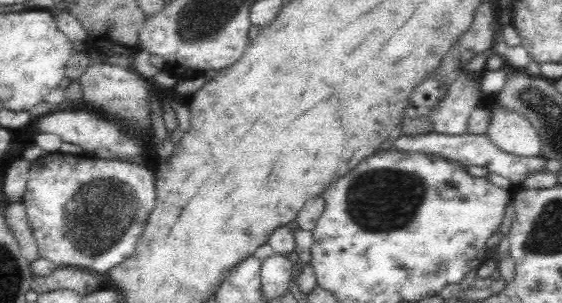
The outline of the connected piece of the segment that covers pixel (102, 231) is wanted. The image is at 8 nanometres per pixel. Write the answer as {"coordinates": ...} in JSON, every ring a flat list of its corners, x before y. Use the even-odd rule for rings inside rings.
{"coordinates":[[63,152,47,153,38,156,34,161,30,161,29,178,26,185,26,191,22,196,22,203,25,206,30,228,33,230,40,258,45,258,57,266,80,267,80,269,92,269,98,273,104,273,112,269,115,265,130,258,136,250,137,244,143,237,143,231,146,228,147,221,156,206,156,182,155,174,139,164,125,161,114,161,113,159,78,158,78,155,65,154]]}

